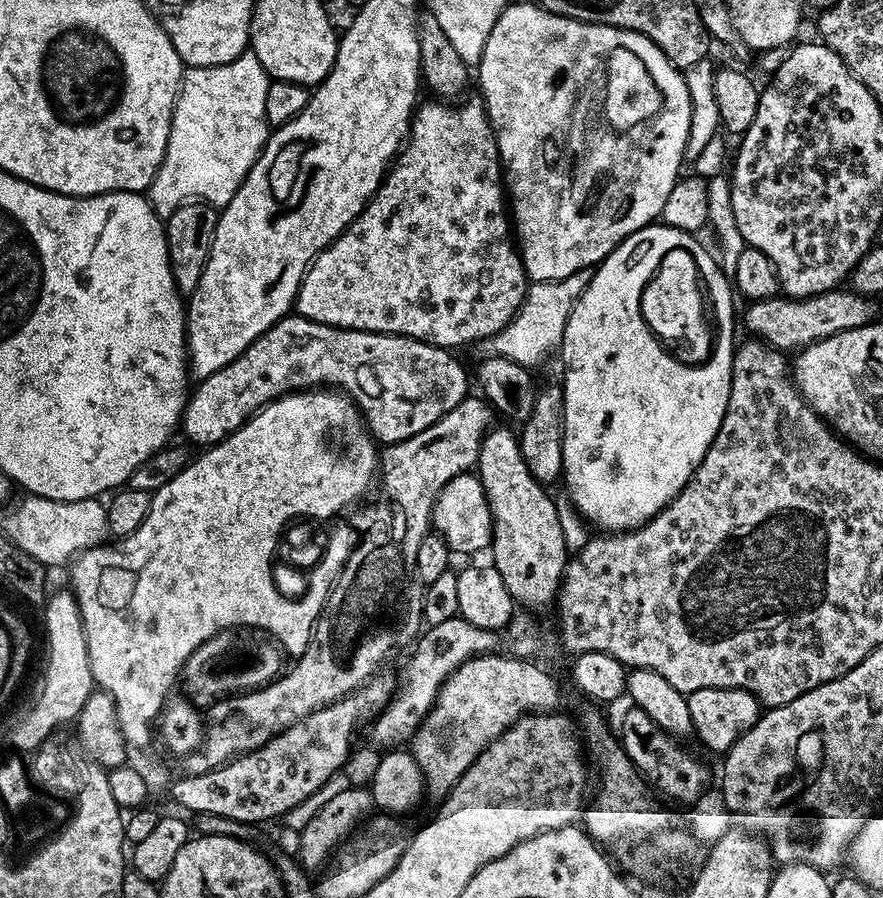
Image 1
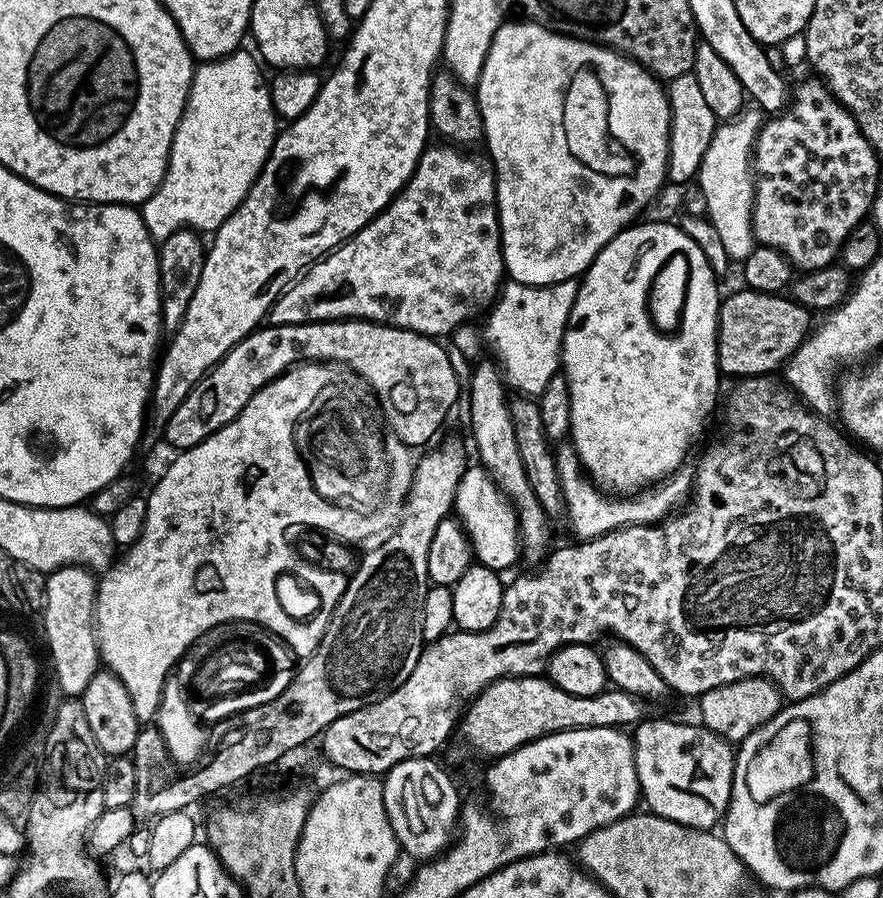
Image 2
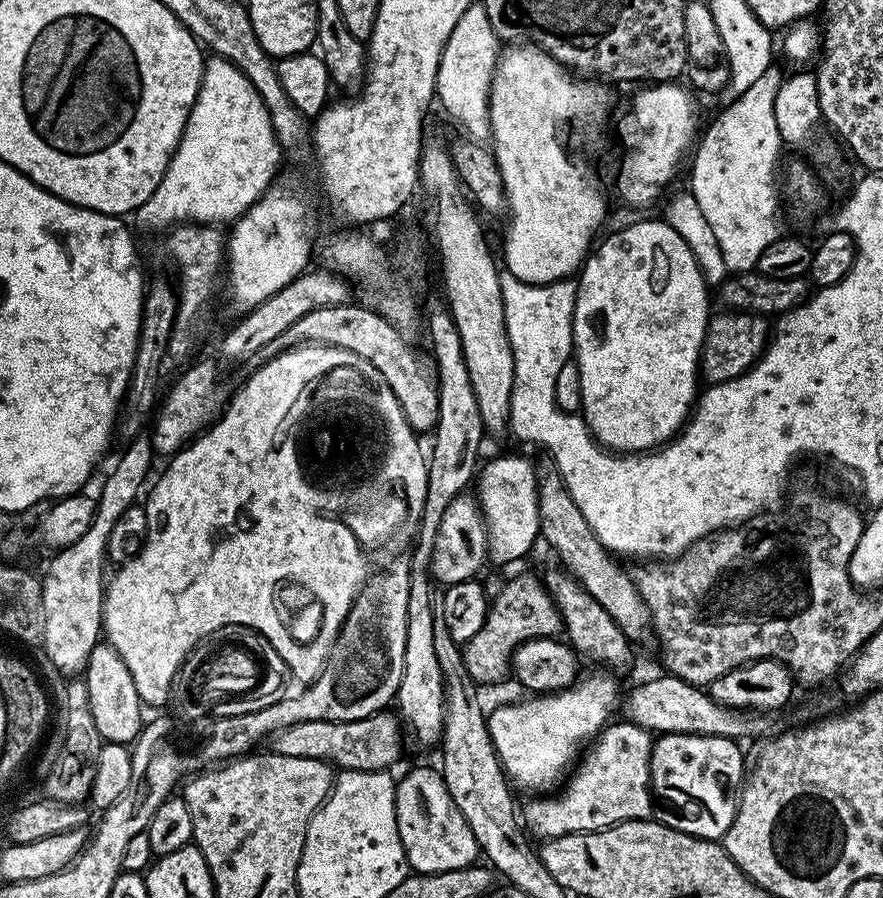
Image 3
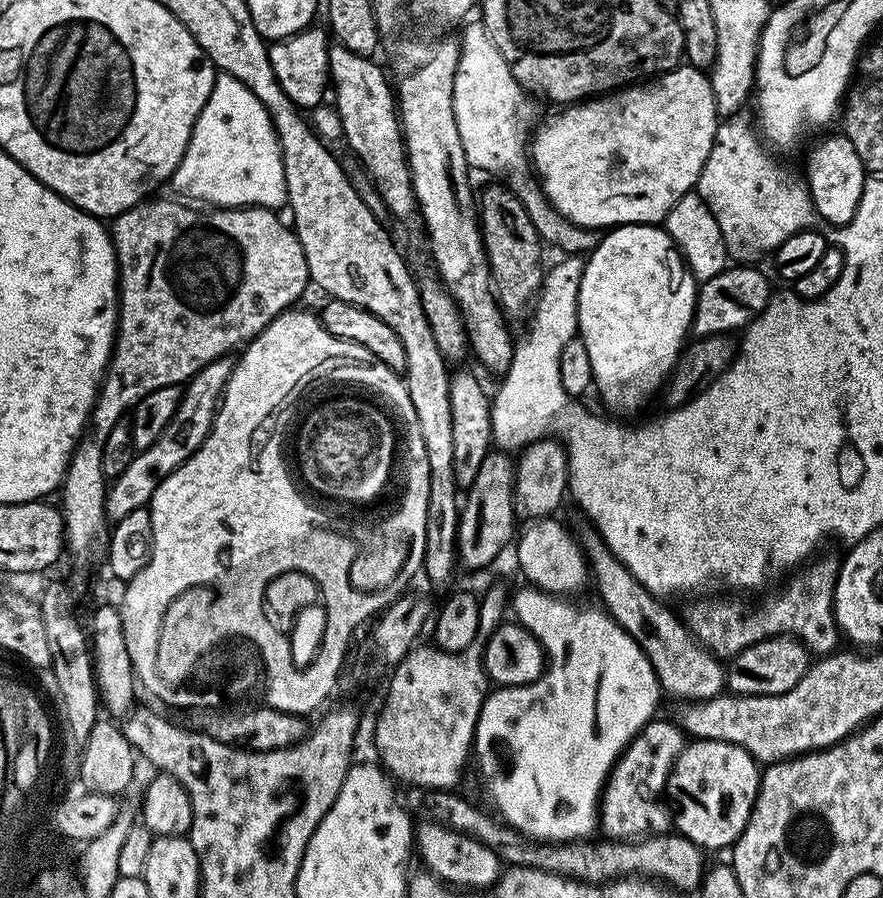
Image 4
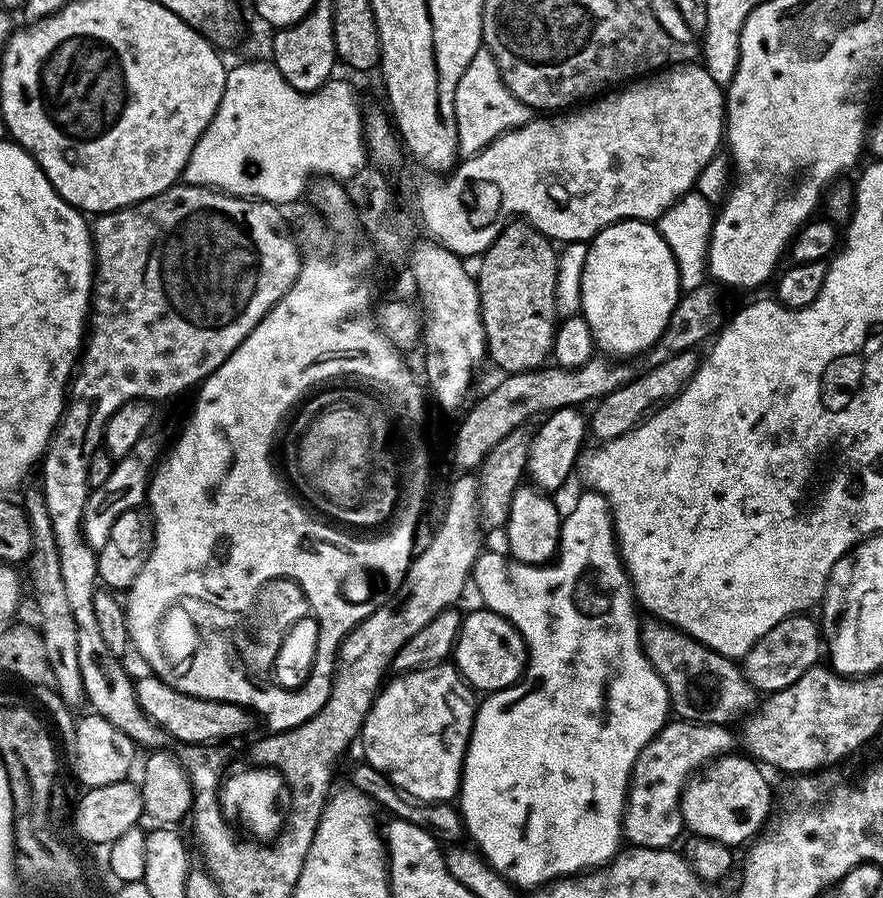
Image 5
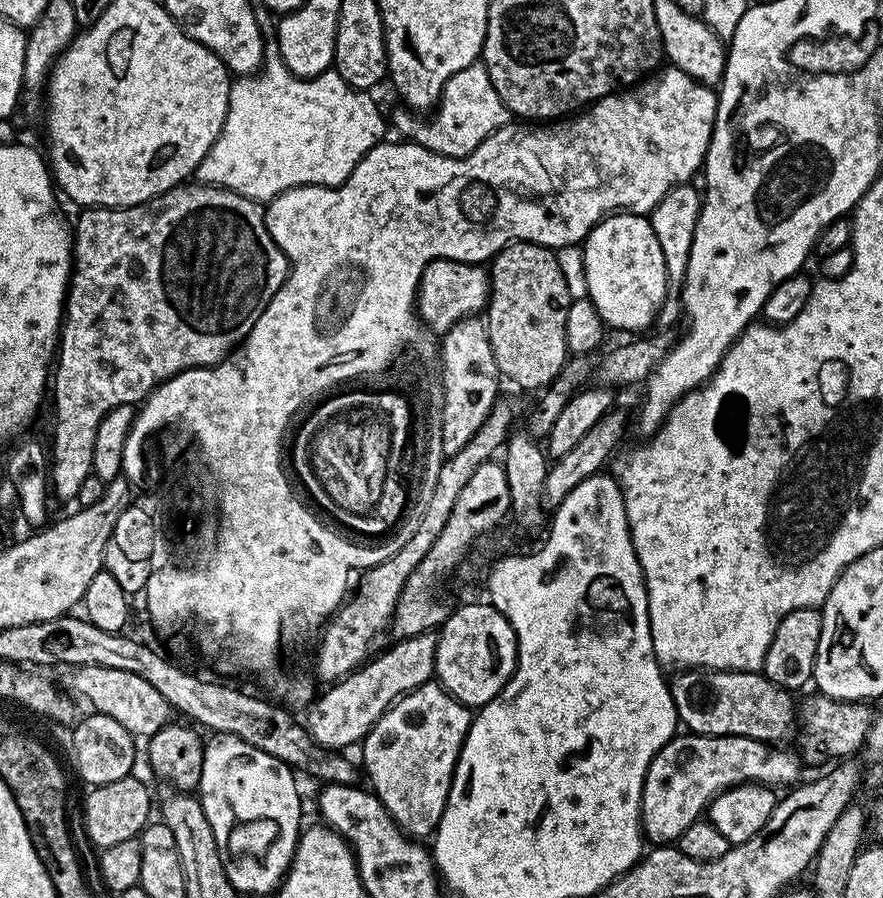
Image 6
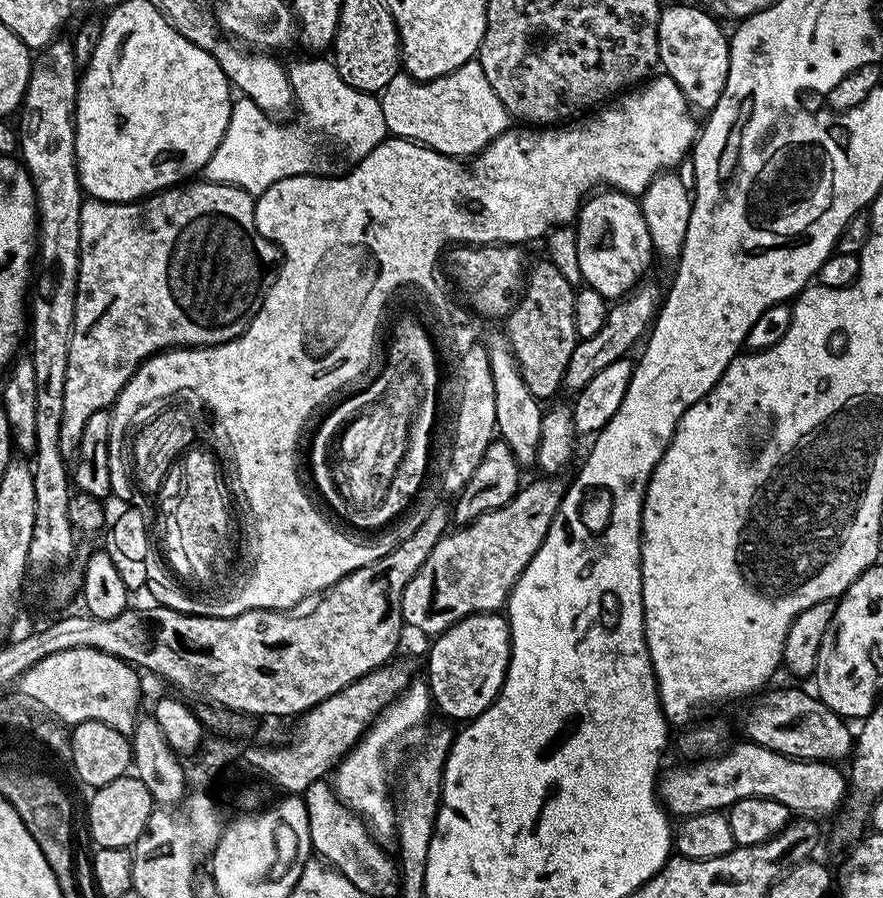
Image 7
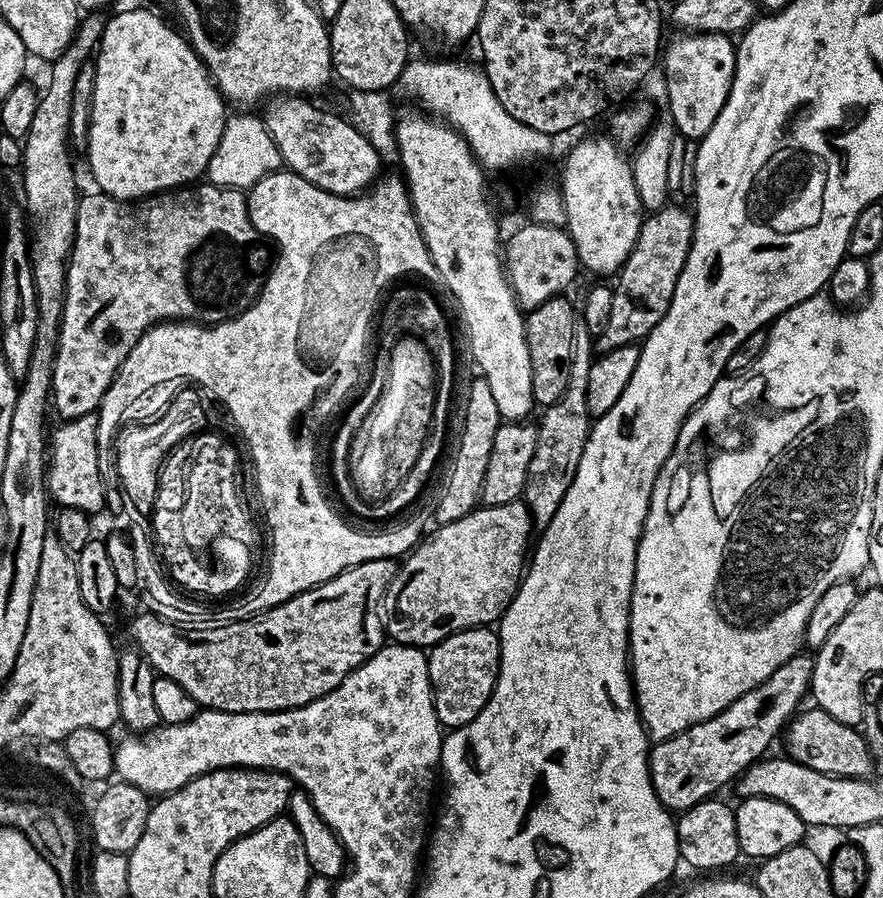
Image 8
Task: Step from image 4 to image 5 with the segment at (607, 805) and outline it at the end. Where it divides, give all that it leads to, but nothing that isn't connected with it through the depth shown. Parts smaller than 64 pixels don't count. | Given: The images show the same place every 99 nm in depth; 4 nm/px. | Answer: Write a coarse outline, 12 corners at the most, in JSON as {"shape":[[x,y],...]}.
{"shape":[[669,719],[636,759],[622,836],[672,848],[688,781],[733,729]]}

